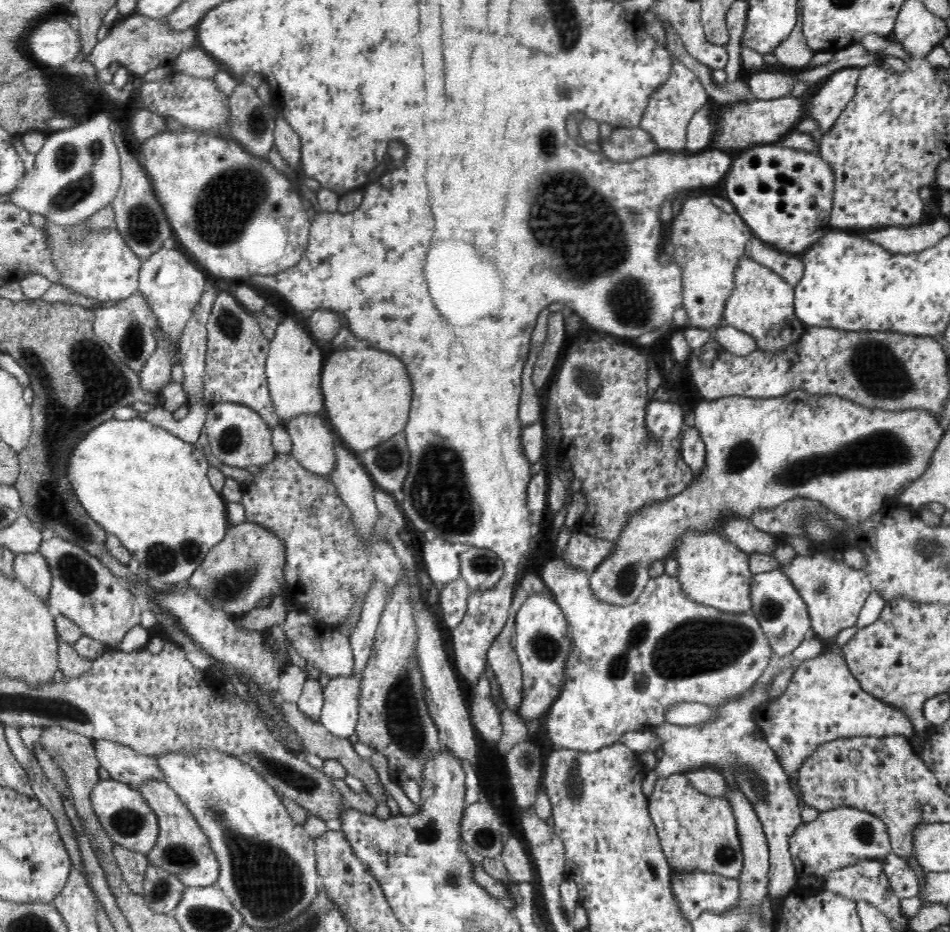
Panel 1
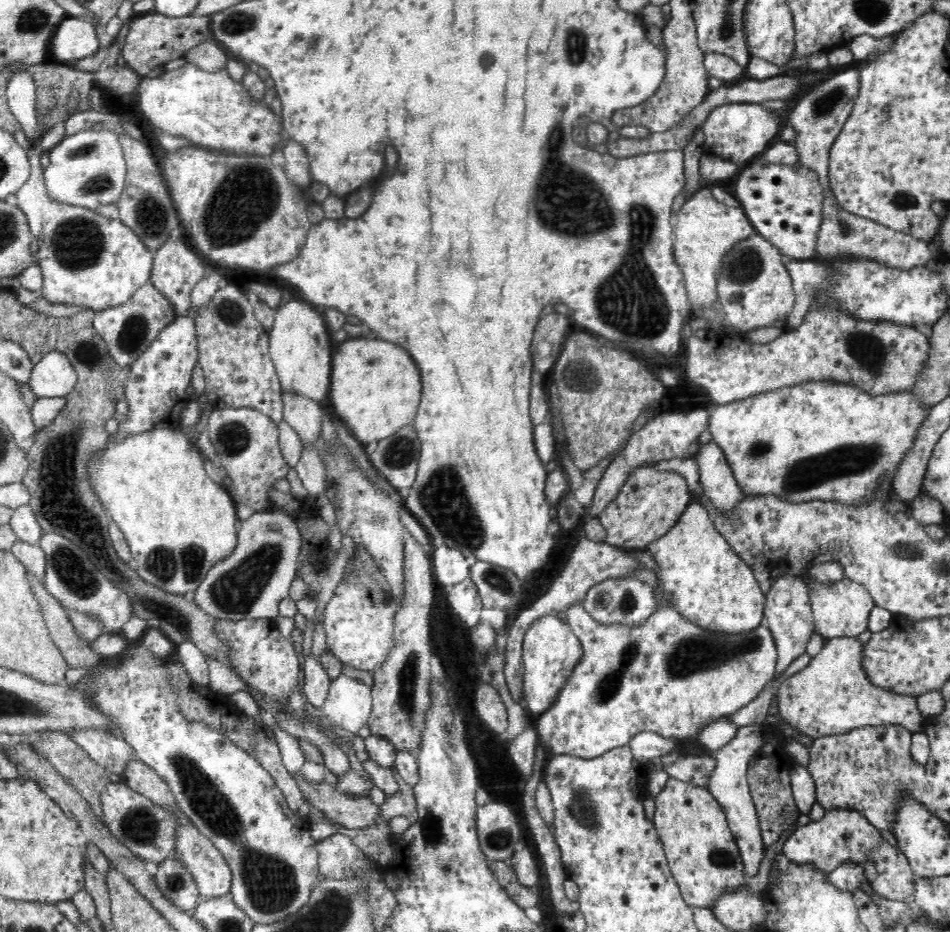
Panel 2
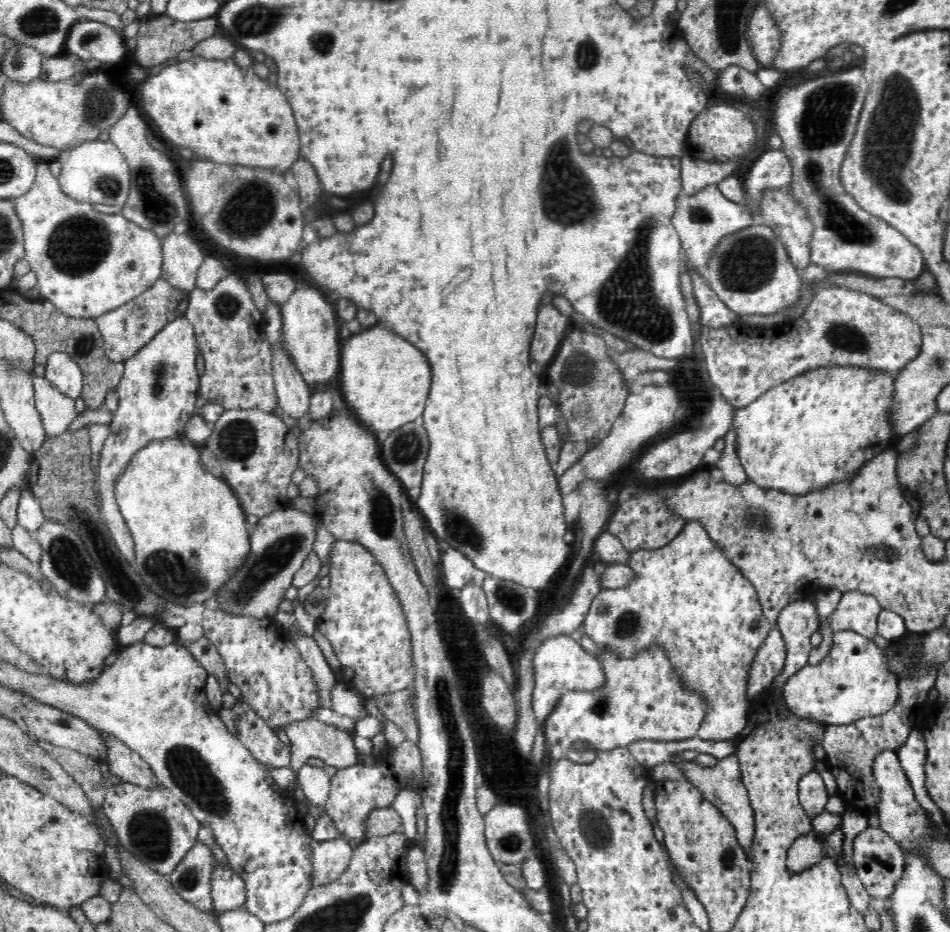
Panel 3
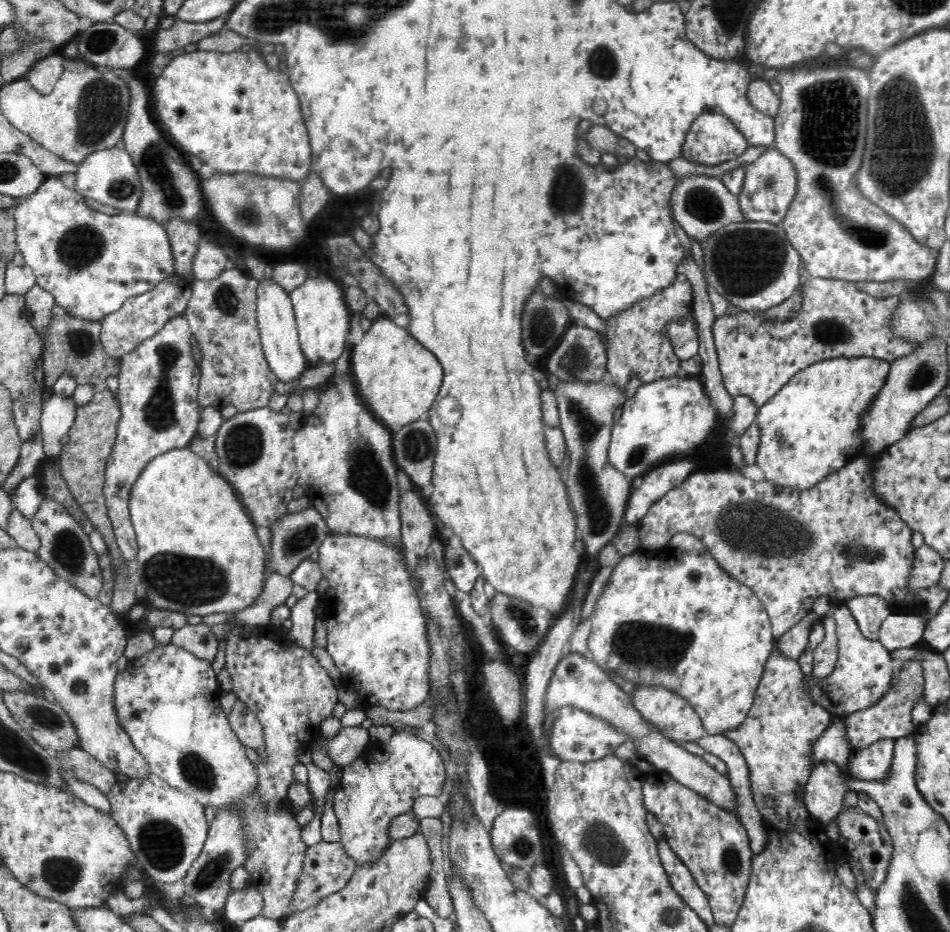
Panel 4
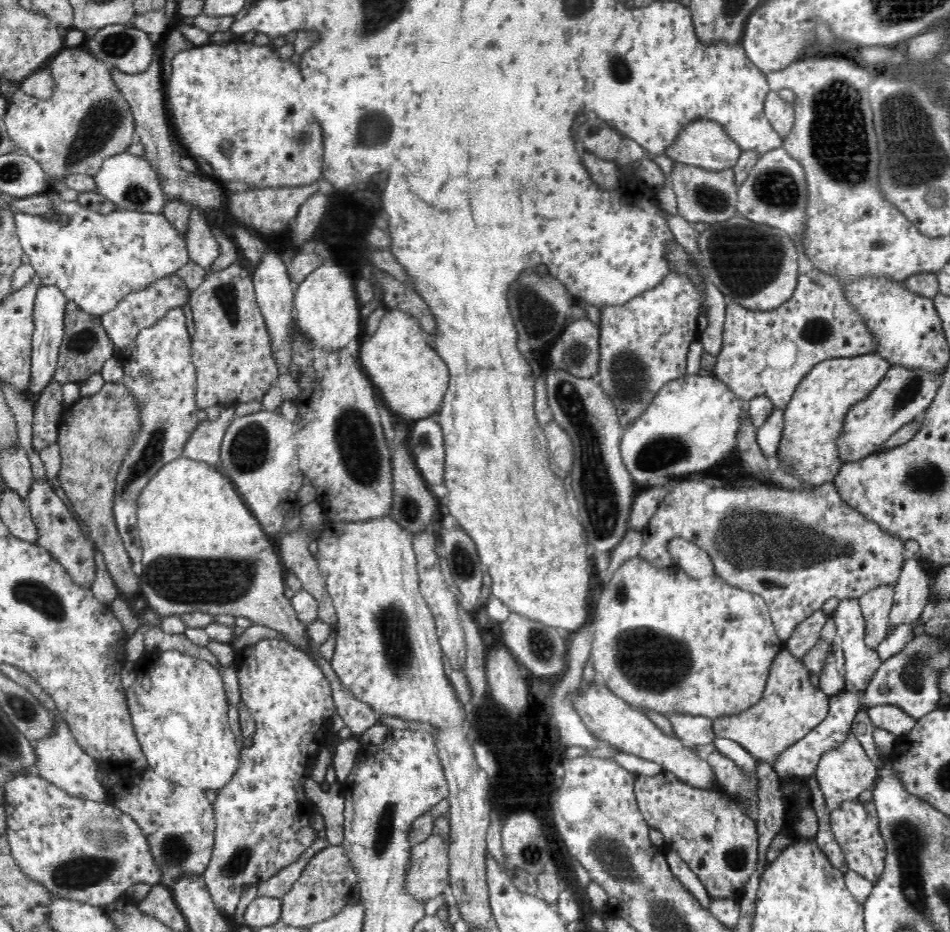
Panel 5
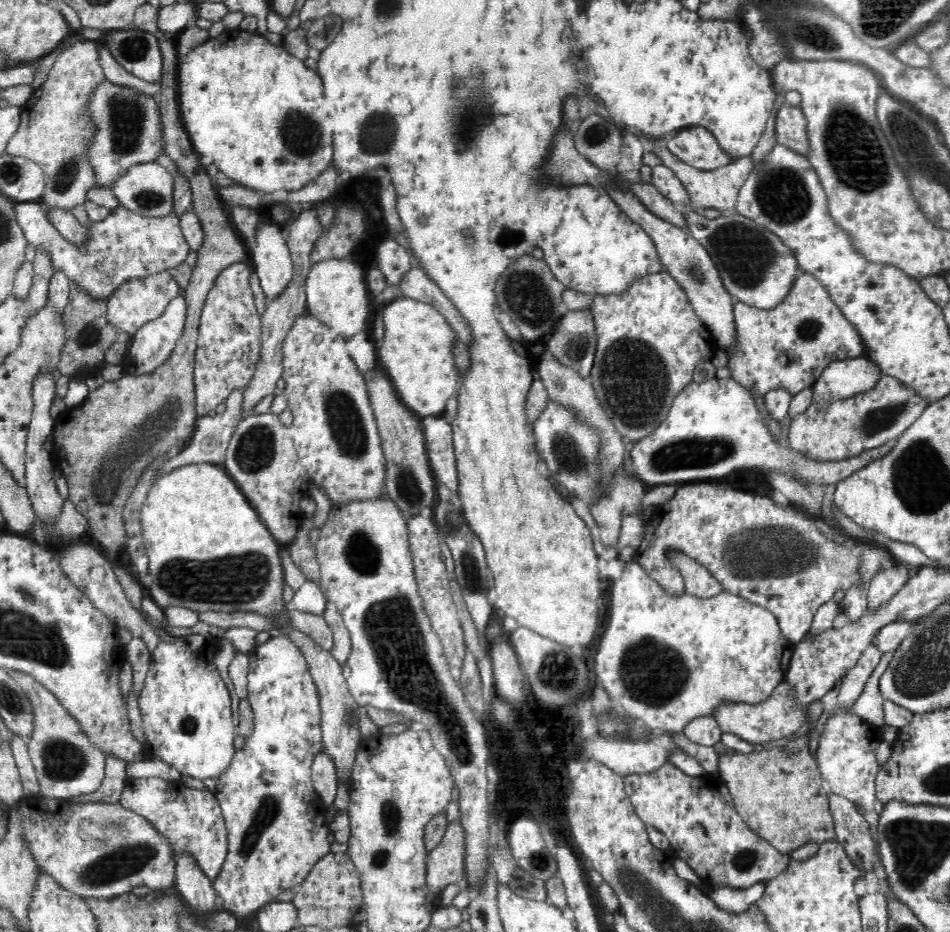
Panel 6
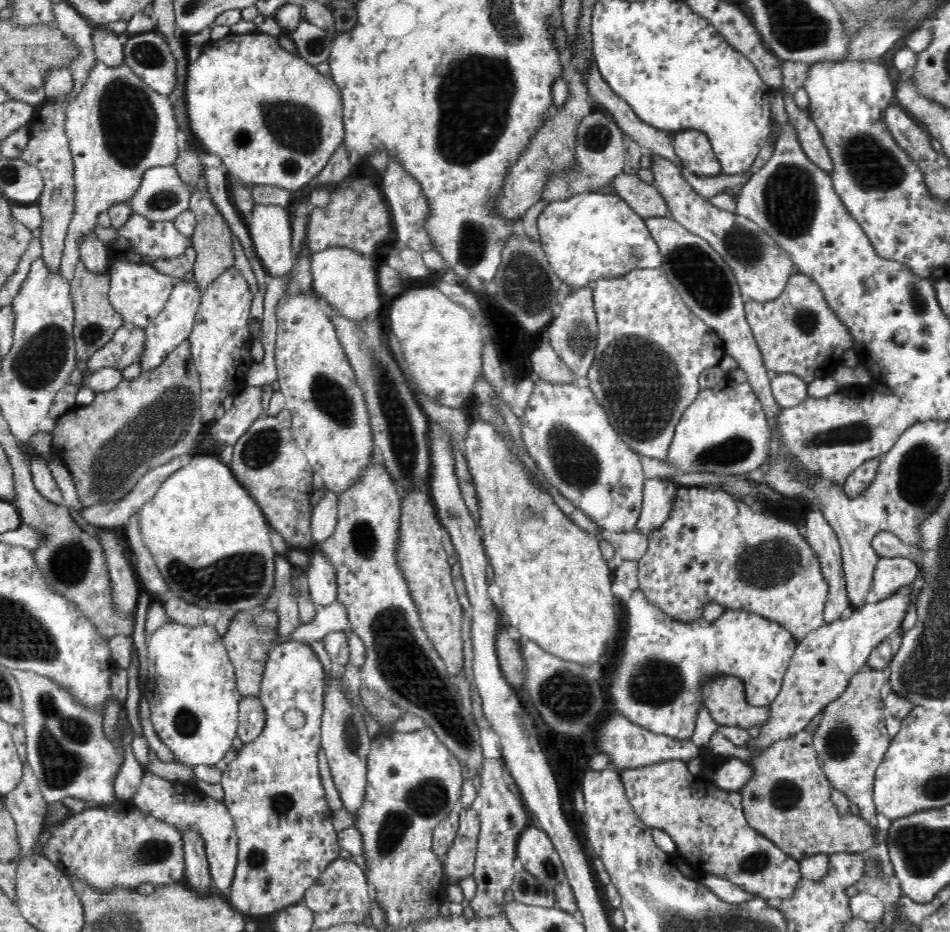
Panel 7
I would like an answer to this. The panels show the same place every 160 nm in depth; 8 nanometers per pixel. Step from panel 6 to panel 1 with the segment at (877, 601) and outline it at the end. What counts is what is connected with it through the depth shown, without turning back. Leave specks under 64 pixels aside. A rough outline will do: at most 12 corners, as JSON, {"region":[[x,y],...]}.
{"region":[[749,553],[752,573],[781,570],[805,600],[811,635],[856,621],[872,583],[826,553],[779,565]]}

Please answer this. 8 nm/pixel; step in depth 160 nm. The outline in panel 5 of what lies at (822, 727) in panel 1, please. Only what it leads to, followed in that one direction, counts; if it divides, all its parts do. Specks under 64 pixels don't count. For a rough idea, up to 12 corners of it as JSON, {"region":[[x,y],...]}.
{"region":[[859,599],[831,615],[844,654],[846,684],[858,694],[883,664],[865,643]]}

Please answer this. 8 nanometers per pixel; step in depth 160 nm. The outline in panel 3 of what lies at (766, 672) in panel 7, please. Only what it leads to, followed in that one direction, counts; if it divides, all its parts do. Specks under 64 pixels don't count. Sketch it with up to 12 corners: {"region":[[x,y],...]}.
{"region":[[700,522],[631,552],[582,630],[632,660],[662,646],[708,711],[749,720],[773,626]]}

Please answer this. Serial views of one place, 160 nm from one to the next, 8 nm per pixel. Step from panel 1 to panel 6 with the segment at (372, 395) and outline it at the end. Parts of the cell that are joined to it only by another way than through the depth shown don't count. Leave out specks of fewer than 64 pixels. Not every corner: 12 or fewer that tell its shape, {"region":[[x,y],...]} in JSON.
{"region":[[412,298],[384,305],[383,367],[401,402],[439,416],[459,391],[456,333]]}

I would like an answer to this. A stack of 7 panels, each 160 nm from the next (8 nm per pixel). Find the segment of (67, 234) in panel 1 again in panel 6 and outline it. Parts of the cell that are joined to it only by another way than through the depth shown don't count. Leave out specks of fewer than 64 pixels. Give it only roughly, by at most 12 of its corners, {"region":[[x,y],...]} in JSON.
{"region":[[15,202],[28,244],[90,299],[178,266],[179,217],[120,206],[76,247],[40,202]]}

